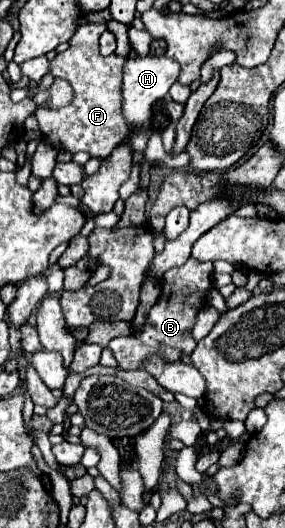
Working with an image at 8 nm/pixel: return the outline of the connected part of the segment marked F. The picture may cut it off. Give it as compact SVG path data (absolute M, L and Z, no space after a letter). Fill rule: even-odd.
M87 23L87 25L77 27L75 35L69 41L69 49L65 53L57 53L55 59L49 61L49 73L53 77L67 79L75 91L75 97L73 97L71 105L59 109L59 111L37 111L35 113L39 127L41 127L41 133L43 133L43 139L49 145L53 145L55 149L71 151L71 153L87 151L91 157L103 157L103 159L107 155L111 155L111 151L119 143L123 143L129 135L129 129L127 129L125 119L121 115L121 71L123 71L125 59L117 57L117 55L103 57L99 53L99 37L101 37L101 31L105 31L105 29L107 29L105 23Z

